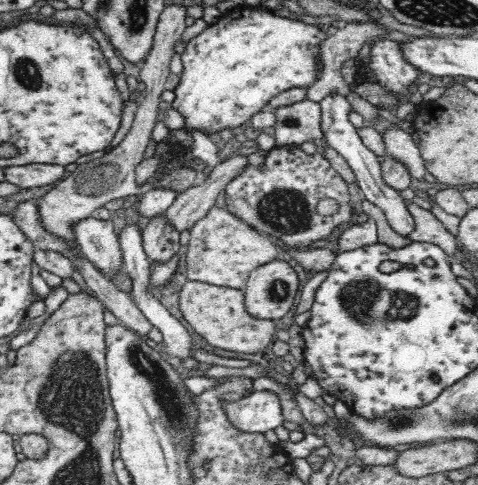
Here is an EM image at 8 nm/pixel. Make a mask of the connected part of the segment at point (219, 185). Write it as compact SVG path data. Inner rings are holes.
M234 156L234 158L226 159L218 163L207 175L199 175L199 180L192 184L190 188L186 188L184 192L178 193L174 202L168 210L165 210L165 218L169 220L178 230L191 229L202 216L206 216L206 212L216 204L215 200L220 192L224 192L226 185L234 180L241 172L246 170L248 160L246 156Z

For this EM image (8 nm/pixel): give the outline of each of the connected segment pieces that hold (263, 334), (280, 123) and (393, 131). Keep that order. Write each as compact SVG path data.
M188 279L179 293L179 304L184 318L192 328L212 346L222 350L244 352L244 354L264 351L272 342L277 329L273 320L256 318L247 311L243 289Z
M301 100L275 110L276 126L271 133L277 146L304 145L324 139L319 103Z
M393 125L388 132L384 132L383 138L387 154L403 162L414 178L423 180L427 168L418 145L412 142L411 134Z

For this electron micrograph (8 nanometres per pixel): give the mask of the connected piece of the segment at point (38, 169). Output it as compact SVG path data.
M27 164L24 166L2 166L4 181L19 188L36 188L57 183L64 176L64 167L56 164Z

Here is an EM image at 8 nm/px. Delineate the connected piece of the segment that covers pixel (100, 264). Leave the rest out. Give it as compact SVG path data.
M86 216L72 226L74 238L88 261L92 262L104 276L114 277L121 272L123 266L122 249L118 235L110 219L98 220L94 216Z

